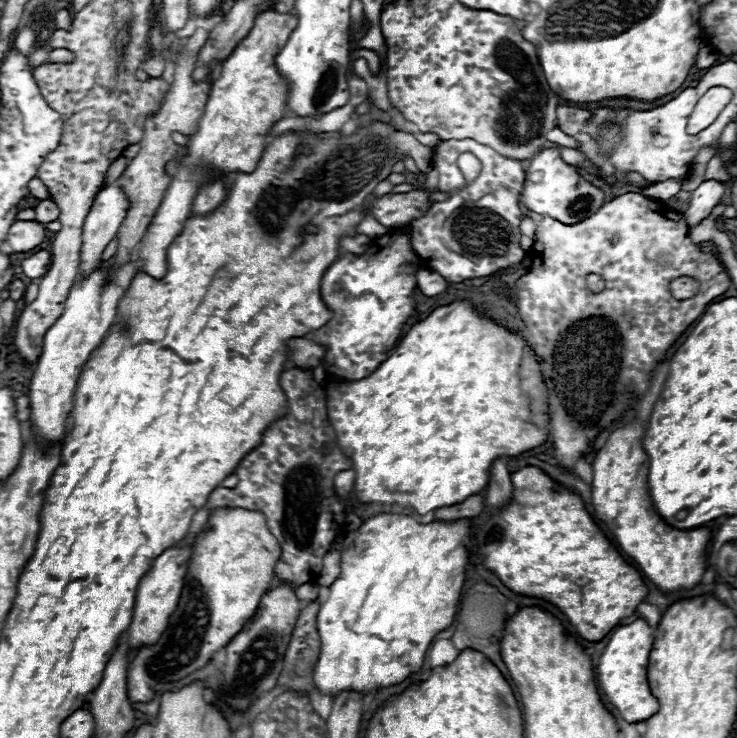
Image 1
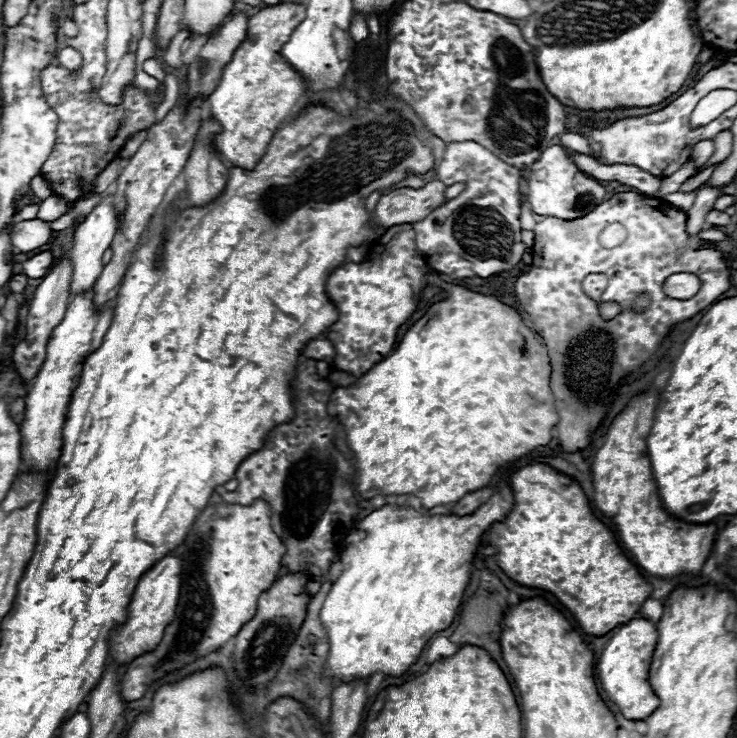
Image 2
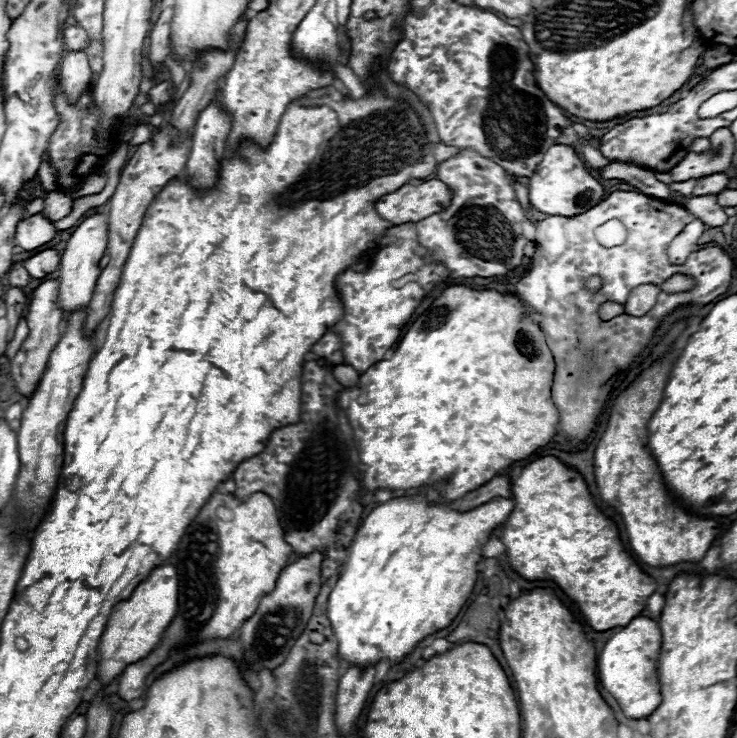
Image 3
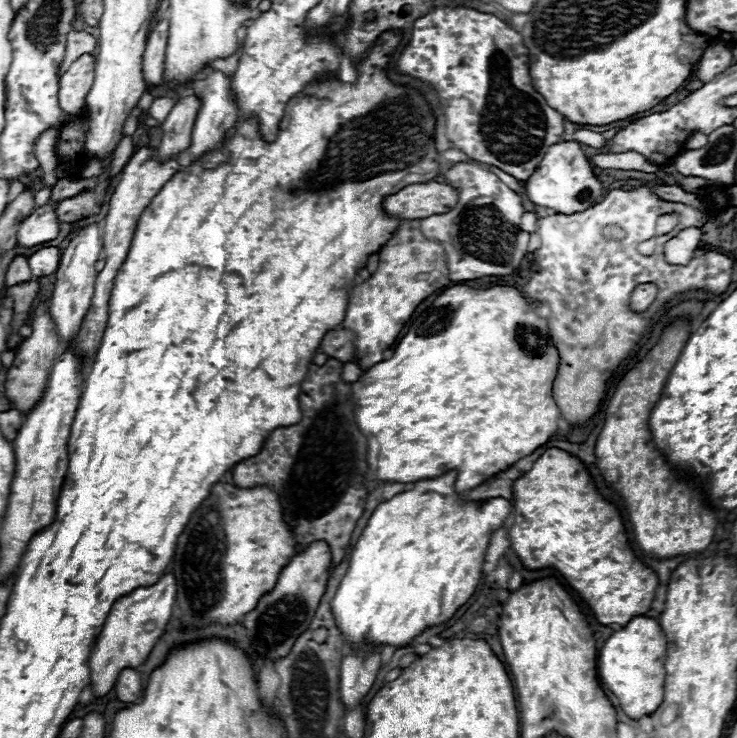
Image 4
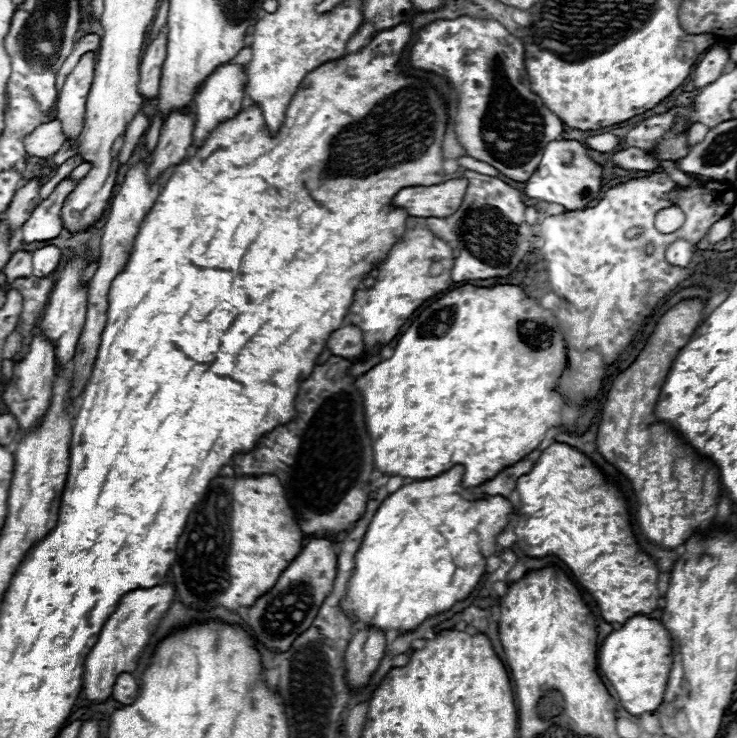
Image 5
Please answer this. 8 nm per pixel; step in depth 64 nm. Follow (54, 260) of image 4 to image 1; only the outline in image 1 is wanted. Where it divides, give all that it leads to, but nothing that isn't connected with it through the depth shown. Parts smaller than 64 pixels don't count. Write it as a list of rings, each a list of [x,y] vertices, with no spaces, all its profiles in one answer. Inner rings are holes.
[[[38,250],[38,252],[34,252],[30,258],[24,258],[20,266],[22,266],[22,272],[24,272],[28,278],[42,278],[42,276],[48,272],[50,262],[52,262],[50,252]]]

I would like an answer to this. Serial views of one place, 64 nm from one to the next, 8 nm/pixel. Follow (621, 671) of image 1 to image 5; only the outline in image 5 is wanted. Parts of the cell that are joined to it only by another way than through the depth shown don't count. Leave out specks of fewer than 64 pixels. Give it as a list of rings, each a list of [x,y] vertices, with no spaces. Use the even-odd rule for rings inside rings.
[[[634,616],[624,622],[620,630],[606,636],[598,652],[598,668],[616,690],[618,700],[628,714],[640,716],[644,712],[654,712],[662,704],[668,668],[672,664],[670,652],[672,640],[668,630],[658,620],[646,616]]]

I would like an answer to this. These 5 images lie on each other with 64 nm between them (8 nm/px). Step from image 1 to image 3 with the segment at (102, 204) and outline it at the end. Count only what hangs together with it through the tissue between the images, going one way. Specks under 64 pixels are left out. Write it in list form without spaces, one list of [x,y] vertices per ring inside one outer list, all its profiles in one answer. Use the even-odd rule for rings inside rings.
[[[96,212],[88,216],[72,234],[72,238],[66,244],[66,250],[62,254],[60,262],[60,306],[64,310],[64,316],[68,316],[74,308],[88,306],[96,280],[100,276],[100,258],[104,256],[108,246],[108,216],[106,212]]]

